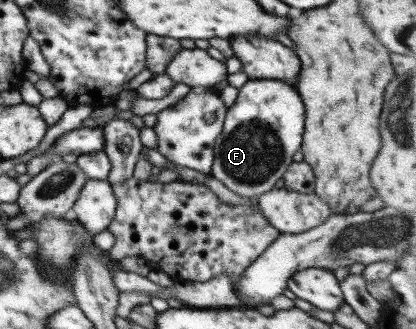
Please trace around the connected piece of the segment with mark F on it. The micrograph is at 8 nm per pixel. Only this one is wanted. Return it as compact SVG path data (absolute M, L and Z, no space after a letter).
M249 79L239 89L233 106L228 108L224 130L216 138L213 152L214 163L210 176L219 180L225 187L239 196L260 197L274 190L287 167L293 162L297 150L301 150L301 134L305 122L305 106L299 98L296 86L287 85L272 79Z

